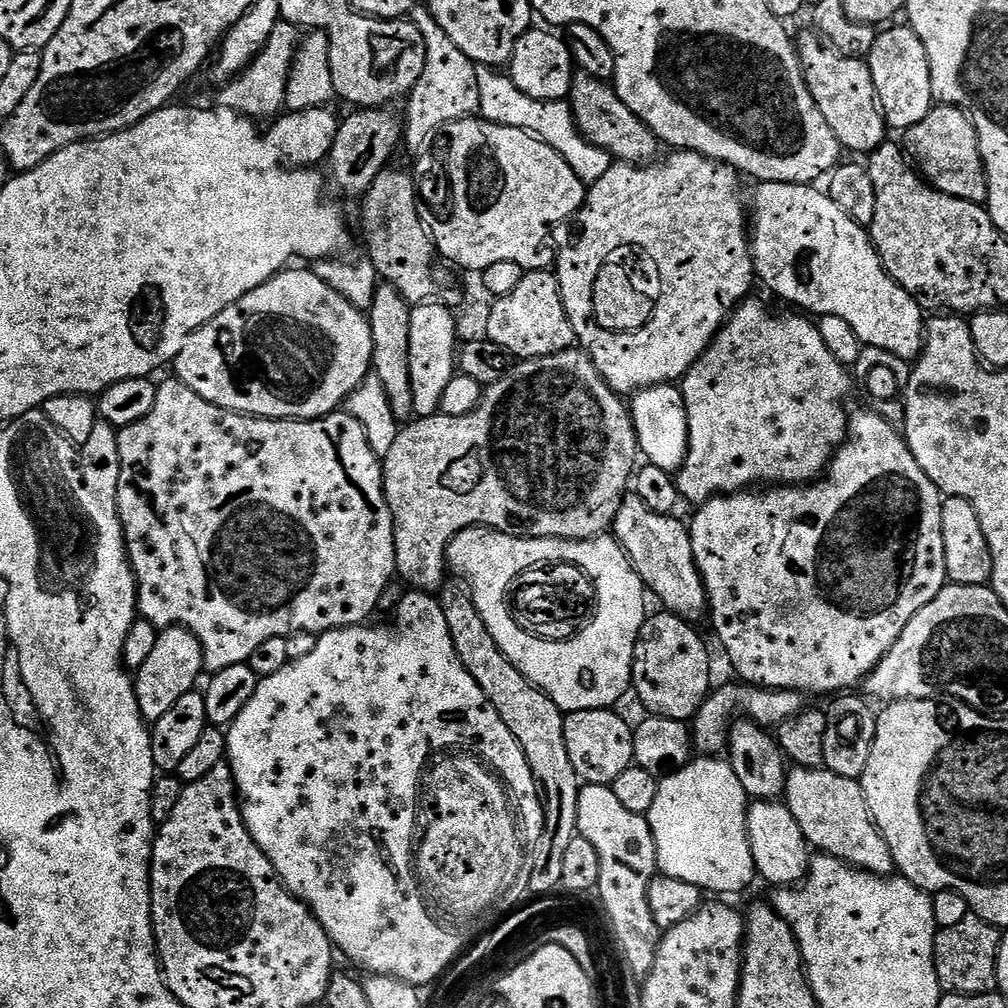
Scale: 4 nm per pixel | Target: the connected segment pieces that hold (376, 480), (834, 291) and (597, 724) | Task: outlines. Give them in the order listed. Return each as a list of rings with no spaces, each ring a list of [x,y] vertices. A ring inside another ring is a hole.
[[[169,378],[169,380],[159,381],[156,397],[154,398],[154,406],[150,410],[150,414],[146,414],[146,418],[134,422],[130,426],[119,429],[115,435],[118,471],[114,481],[114,487],[116,487],[114,499],[117,510],[120,512],[121,526],[124,527],[124,540],[127,544],[128,560],[132,563],[132,572],[136,576],[136,602],[139,615],[143,619],[150,621],[157,630],[179,626],[188,629],[189,632],[193,632],[198,638],[200,649],[204,651],[204,668],[209,673],[220,672],[223,668],[247,662],[254,654],[254,650],[257,650],[258,646],[262,646],[262,642],[266,642],[270,638],[278,638],[279,636],[292,638],[295,632],[319,634],[321,632],[329,632],[335,628],[353,628],[355,624],[365,623],[369,619],[368,615],[379,606],[380,599],[383,598],[384,591],[387,590],[392,576],[395,577],[397,575],[396,527],[392,525],[390,506],[386,502],[386,494],[384,493],[382,460],[381,457],[374,454],[374,450],[370,450],[370,442],[366,438],[366,430],[362,430],[358,418],[354,418],[347,410],[337,410],[328,416],[319,416],[316,420],[266,420],[262,416],[246,416],[243,412],[232,412],[228,408],[220,408],[217,404],[206,402],[206,398],[194,394],[194,390],[190,390],[190,386],[186,386],[182,381],[175,378]]]
[[[760,182],[755,187],[756,193],[752,196],[752,204],[750,200],[750,255],[759,283],[761,280],[774,295],[781,296],[788,304],[797,304],[800,307],[797,309],[803,310],[813,317],[833,316],[844,319],[854,329],[854,334],[858,334],[860,343],[865,346],[889,352],[909,362],[915,361],[924,347],[925,309],[921,308],[919,302],[905,288],[898,286],[898,282],[894,282],[894,278],[886,271],[880,256],[876,253],[876,247],[872,245],[871,235],[866,231],[865,225],[854,222],[848,217],[846,210],[842,210],[842,206],[838,206],[838,202],[834,202],[828,197],[827,191],[820,189],[819,192],[819,187],[810,184],[783,184],[782,182],[773,184]]]
[[[606,708],[570,712],[564,718],[566,754],[570,754],[570,766],[584,784],[612,786],[622,770],[633,767],[633,725],[627,724],[619,711]]]

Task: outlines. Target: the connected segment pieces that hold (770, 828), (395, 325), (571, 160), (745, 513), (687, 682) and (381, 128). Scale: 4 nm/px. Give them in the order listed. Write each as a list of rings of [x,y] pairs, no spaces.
[[[753,799],[748,806],[748,841],[761,881],[769,880],[772,886],[796,886],[808,875],[810,845],[787,804]]]
[[[381,283],[379,287],[377,287],[374,298],[372,299],[372,306],[367,309],[366,312],[368,325],[372,331],[372,368],[374,369],[375,376],[382,382],[382,386],[388,395],[388,402],[396,415],[397,421],[400,422],[407,421],[409,417],[413,415],[412,383],[410,382],[410,362],[408,361],[411,313],[412,308],[409,303],[404,300],[402,294],[399,293],[399,290],[387,283]]]
[[[486,64],[476,65],[476,72],[481,103],[479,115],[483,119],[528,132],[537,140],[546,142],[554,150],[558,150],[562,158],[566,158],[566,166],[570,166],[570,170],[574,170],[574,174],[578,174],[578,178],[586,186],[598,182],[598,178],[602,178],[602,174],[610,170],[614,162],[613,156],[606,149],[594,146],[581,134],[568,100],[530,98],[530,94],[522,94],[522,90],[514,86],[511,75],[504,73],[503,76],[500,73],[503,71]]]
[[[855,412],[848,418],[848,434],[836,449],[826,475],[807,486],[772,486],[767,490],[745,490],[714,496],[695,509],[696,517],[690,520],[692,553],[696,568],[708,593],[710,620],[716,627],[716,636],[737,672],[739,679],[749,686],[770,688],[785,692],[832,692],[840,694],[867,680],[876,671],[880,659],[898,642],[906,622],[922,610],[949,583],[946,570],[946,554],[942,546],[942,493],[930,482],[928,475],[918,466],[914,454],[908,448],[903,435],[888,420],[876,412]]]
[[[660,610],[657,616],[649,615],[644,621],[640,639],[636,641],[636,653],[632,659],[632,688],[645,709],[653,716],[691,721],[710,695],[710,689],[713,687],[712,664],[708,661],[707,650],[703,648],[703,638],[692,628],[695,627],[689,621],[682,619],[681,616],[673,616],[667,610]]]
[[[361,108],[352,110],[348,117],[339,121],[332,153],[327,163],[332,164],[332,180],[344,196],[360,198],[367,191],[380,171],[387,169],[388,159],[402,144],[402,120],[391,112],[392,108]]]

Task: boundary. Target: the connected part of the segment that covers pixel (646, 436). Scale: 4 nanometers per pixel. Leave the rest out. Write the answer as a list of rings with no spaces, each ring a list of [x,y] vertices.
[[[672,382],[657,384],[655,388],[643,389],[633,400],[636,401],[631,401],[630,415],[636,428],[636,443],[643,459],[658,466],[658,470],[679,473],[684,459],[688,457],[688,415],[683,391]]]

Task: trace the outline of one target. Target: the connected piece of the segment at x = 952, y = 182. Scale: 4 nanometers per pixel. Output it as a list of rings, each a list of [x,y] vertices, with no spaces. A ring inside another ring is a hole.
[[[936,106],[922,122],[910,126],[903,133],[902,147],[910,157],[911,163],[915,165],[921,176],[939,192],[950,194],[954,198],[962,198],[966,202],[984,204],[988,198],[988,175],[984,173],[984,159],[980,157],[978,146],[978,134],[972,124],[972,120],[966,112],[960,108],[949,108],[947,106]]]

